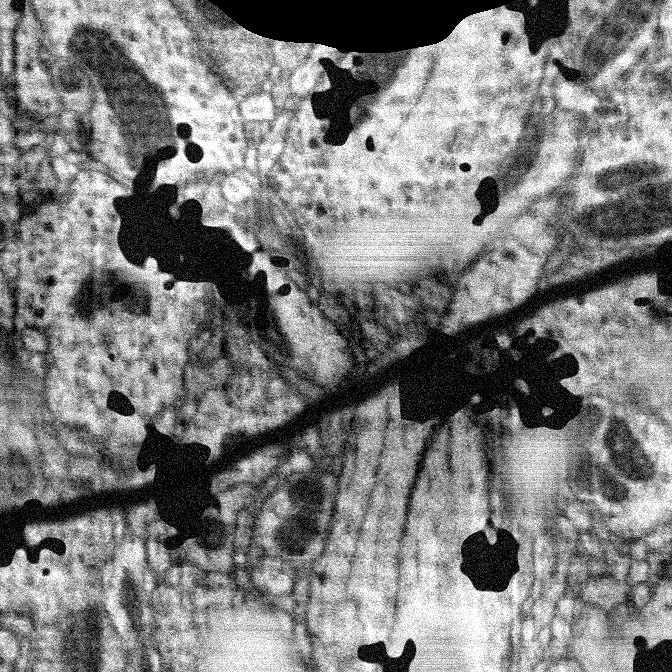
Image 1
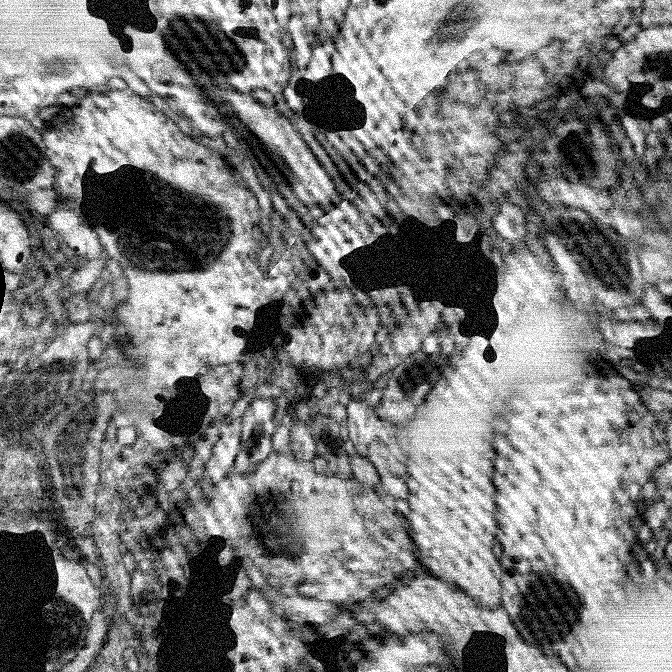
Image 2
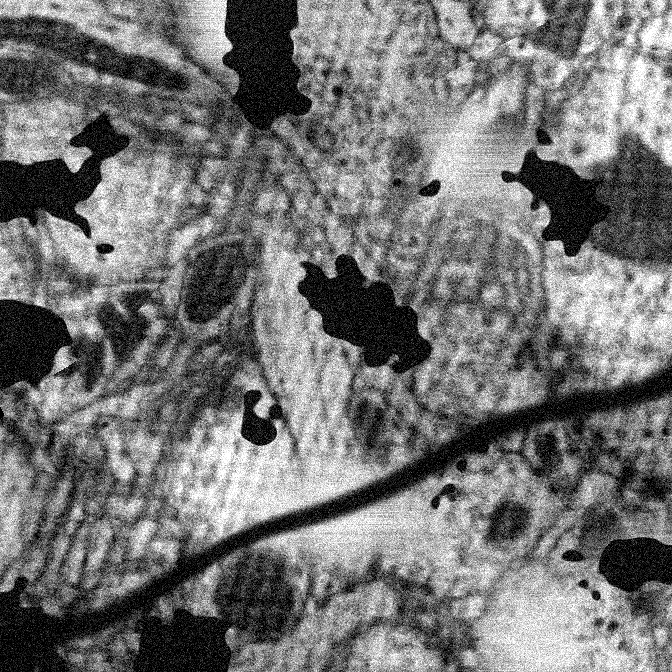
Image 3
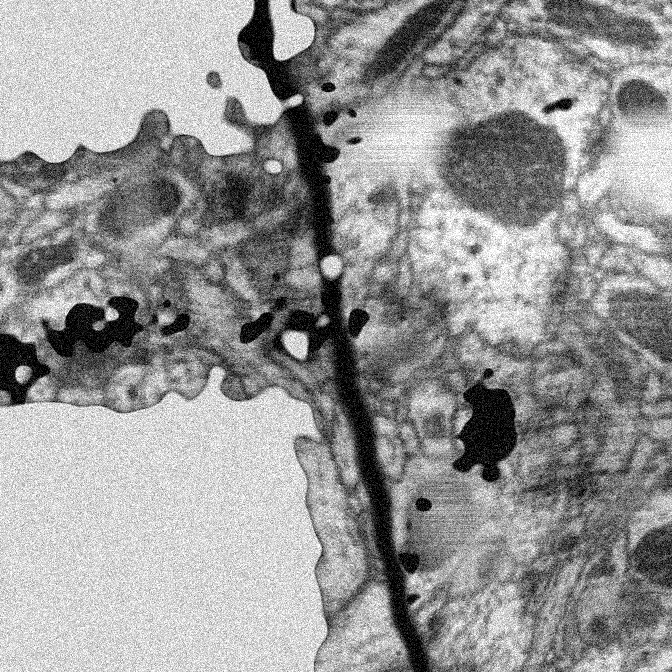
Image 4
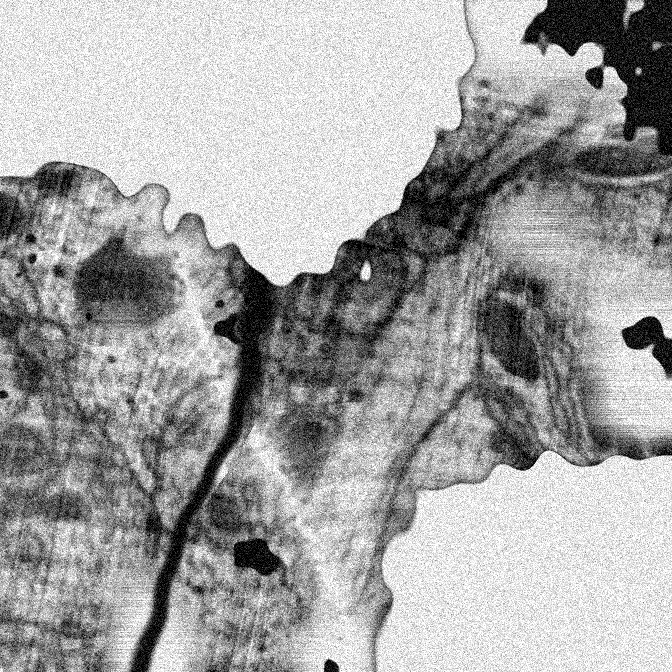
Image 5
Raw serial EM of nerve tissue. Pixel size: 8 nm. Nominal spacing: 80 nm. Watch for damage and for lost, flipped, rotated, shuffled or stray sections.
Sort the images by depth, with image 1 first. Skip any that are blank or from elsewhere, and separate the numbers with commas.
1, 5, 3, 2, 4

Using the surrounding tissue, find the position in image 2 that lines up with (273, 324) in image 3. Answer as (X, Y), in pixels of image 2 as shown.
(545, 304)

